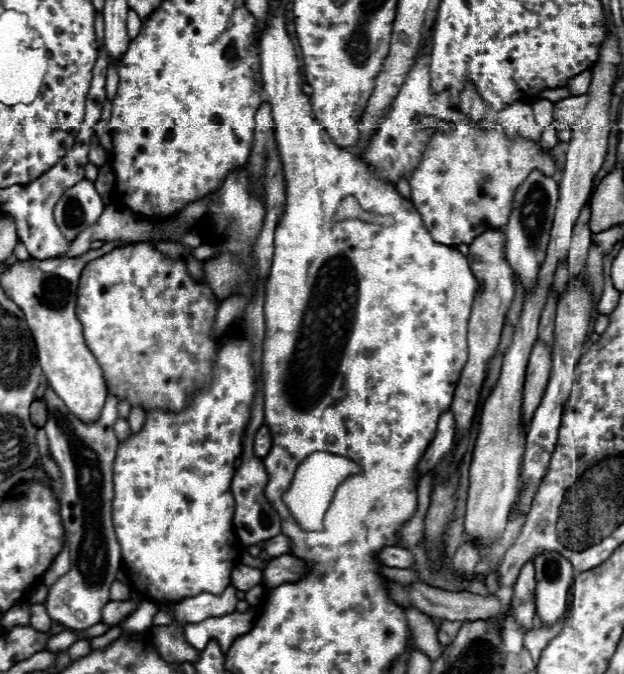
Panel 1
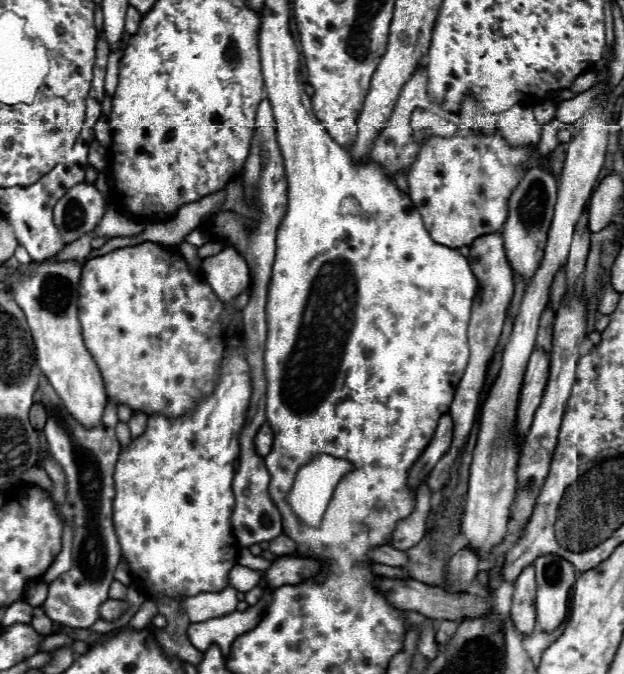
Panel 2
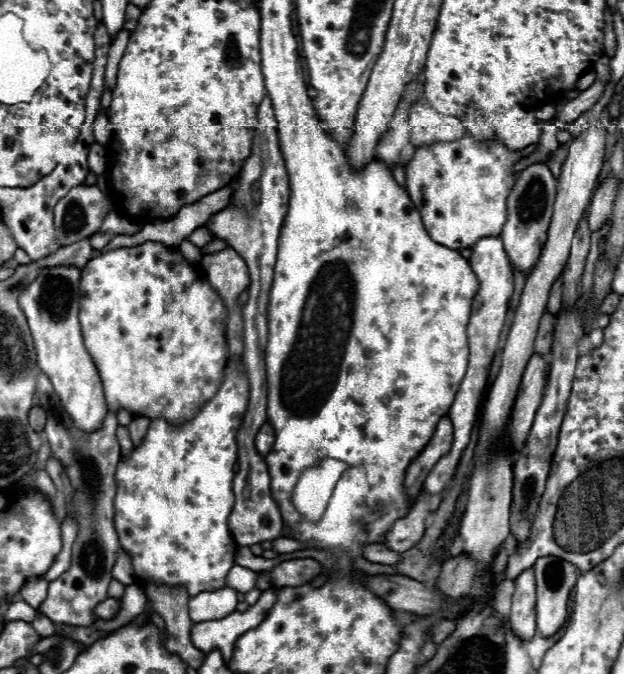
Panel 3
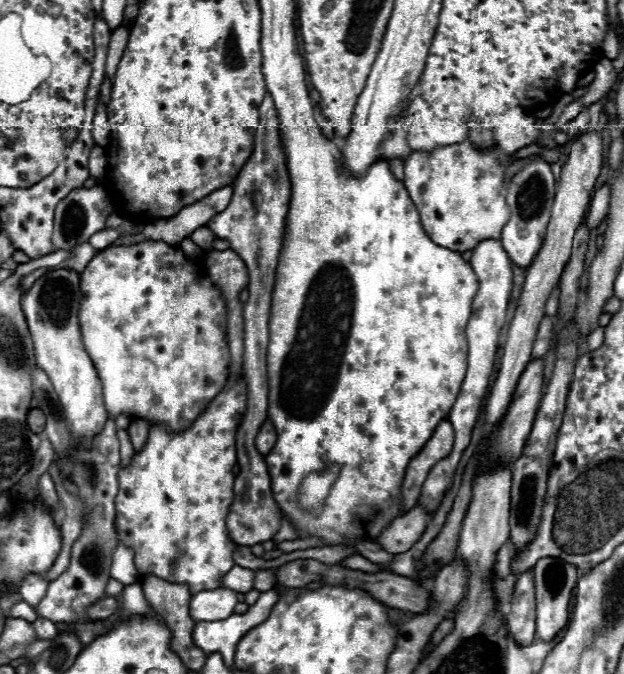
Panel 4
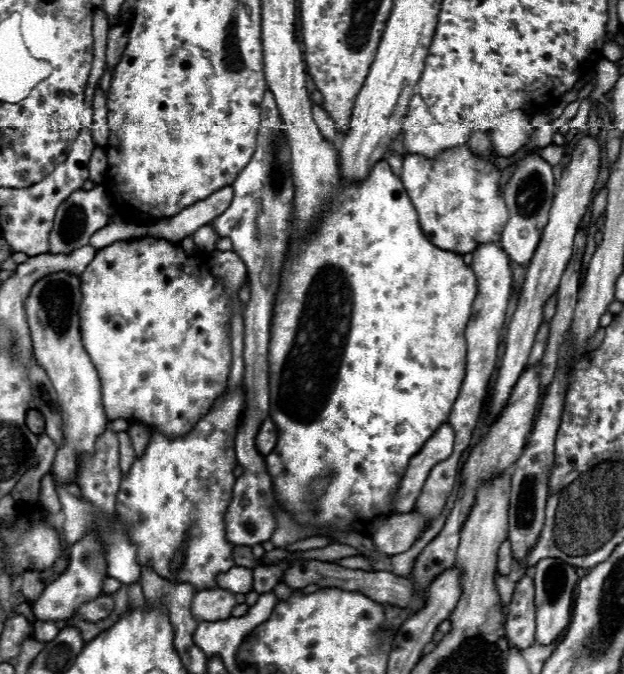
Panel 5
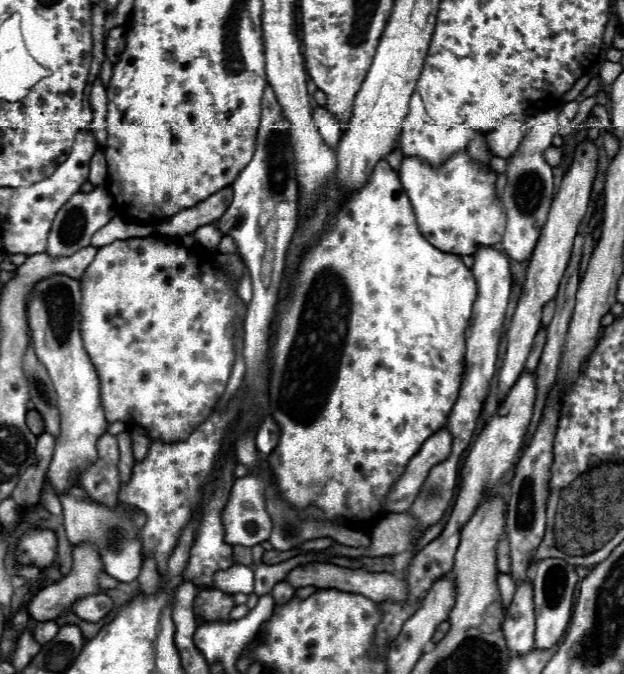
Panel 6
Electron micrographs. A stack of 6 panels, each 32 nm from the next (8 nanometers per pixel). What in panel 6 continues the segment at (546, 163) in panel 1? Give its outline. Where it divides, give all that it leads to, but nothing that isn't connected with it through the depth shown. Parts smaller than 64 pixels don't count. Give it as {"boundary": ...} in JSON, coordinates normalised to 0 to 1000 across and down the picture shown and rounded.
{"boundary":[[[747,226],[728,228],[702,252],[670,234],[647,234],[638,264],[663,309],[670,341],[702,371],[756,380],[769,365],[804,359],[811,318],[804,300],[795,294],[792,273],[798,261],[785,249],[756,240]]]}

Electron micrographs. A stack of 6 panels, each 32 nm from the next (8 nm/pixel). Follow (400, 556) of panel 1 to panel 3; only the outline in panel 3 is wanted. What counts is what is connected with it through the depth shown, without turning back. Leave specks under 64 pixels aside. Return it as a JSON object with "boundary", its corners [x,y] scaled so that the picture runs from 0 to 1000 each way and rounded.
{"boundary":[[[590,807],[583,813],[583,828],[593,834],[603,834],[603,837],[625,837],[628,840],[641,831],[641,822],[622,816],[615,807]]]}

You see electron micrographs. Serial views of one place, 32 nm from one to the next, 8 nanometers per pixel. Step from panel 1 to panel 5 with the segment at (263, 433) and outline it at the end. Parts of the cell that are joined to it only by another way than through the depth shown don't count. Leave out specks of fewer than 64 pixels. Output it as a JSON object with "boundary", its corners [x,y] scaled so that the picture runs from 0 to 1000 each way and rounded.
{"boundary":[[[426,620],[410,644],[410,662],[417,674],[433,674],[433,668],[439,668],[446,656],[446,635],[439,632],[439,626],[433,620]]]}

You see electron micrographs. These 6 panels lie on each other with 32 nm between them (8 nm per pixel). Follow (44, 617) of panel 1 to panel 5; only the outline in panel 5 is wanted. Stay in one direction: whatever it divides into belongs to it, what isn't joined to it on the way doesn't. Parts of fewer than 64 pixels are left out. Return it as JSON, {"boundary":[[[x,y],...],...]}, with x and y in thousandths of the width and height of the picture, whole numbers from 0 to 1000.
{"boundary":[[[80,920],[54,923],[54,947],[61,953],[80,953],[83,947],[90,947],[90,941],[93,941],[93,929],[87,923],[80,923]]]}

